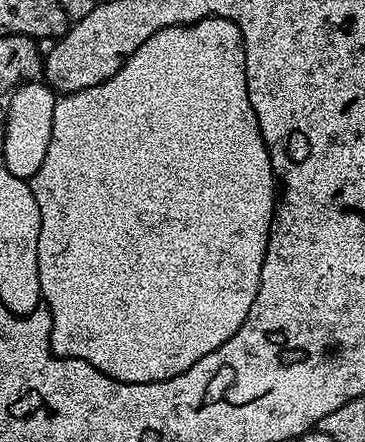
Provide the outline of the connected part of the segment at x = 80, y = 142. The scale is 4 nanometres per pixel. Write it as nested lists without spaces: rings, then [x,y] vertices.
[[[208,16],[193,24],[163,28],[158,34],[150,34],[150,38],[146,38],[146,42],[142,42],[142,46],[138,46],[106,82],[61,95],[54,106],[46,158],[30,179],[30,185],[41,211],[38,282],[43,307],[52,319],[50,346],[55,356],[90,362],[90,366],[123,384],[149,384],[169,380],[190,370],[194,362],[218,350],[222,342],[230,342],[230,338],[238,334],[238,326],[246,322],[250,306],[254,306],[268,235],[272,233],[278,211],[278,181],[254,106],[250,106],[246,54],[238,26],[221,16]]]

